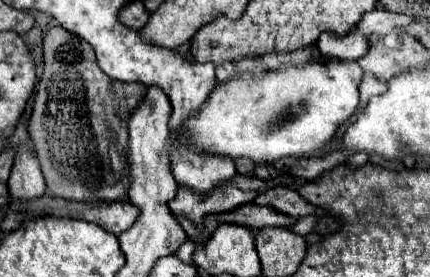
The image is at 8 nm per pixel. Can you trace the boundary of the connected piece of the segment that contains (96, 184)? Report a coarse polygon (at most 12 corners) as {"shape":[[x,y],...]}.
{"shape":[[61,25],[29,135],[47,189],[87,203],[123,199],[109,169],[143,83],[105,75]]}

